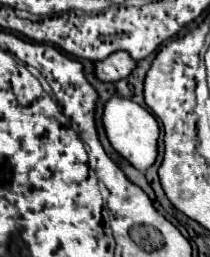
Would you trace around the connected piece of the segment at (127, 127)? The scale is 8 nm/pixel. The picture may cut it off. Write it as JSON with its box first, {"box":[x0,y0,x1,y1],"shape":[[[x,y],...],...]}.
{"box":[102,95,160,171],"shape":[[[114,95],[114,97],[110,97],[110,99],[104,103],[102,125],[104,125],[104,131],[106,131],[106,137],[108,137],[110,145],[112,145],[126,161],[130,161],[138,171],[146,171],[146,169],[156,161],[160,129],[158,129],[156,119],[154,119],[144,107],[140,107],[138,103],[126,99],[126,97]]]}

